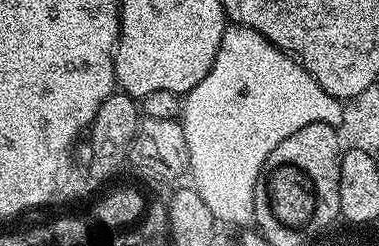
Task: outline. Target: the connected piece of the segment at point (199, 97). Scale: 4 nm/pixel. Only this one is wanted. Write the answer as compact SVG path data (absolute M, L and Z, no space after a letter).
M227 25L220 40L220 52L216 52L216 60L208 76L184 95L182 103L180 123L188 142L188 174L194 177L192 189L198 193L200 200L204 200L204 204L208 204L212 216L219 223L227 222L239 228L253 227L254 189L264 168L264 160L272 156L280 140L288 140L288 136L292 136L292 132L300 132L304 124L319 122L337 127L341 123L343 103L343 99L324 92L301 62L260 36L260 32L247 26Z

